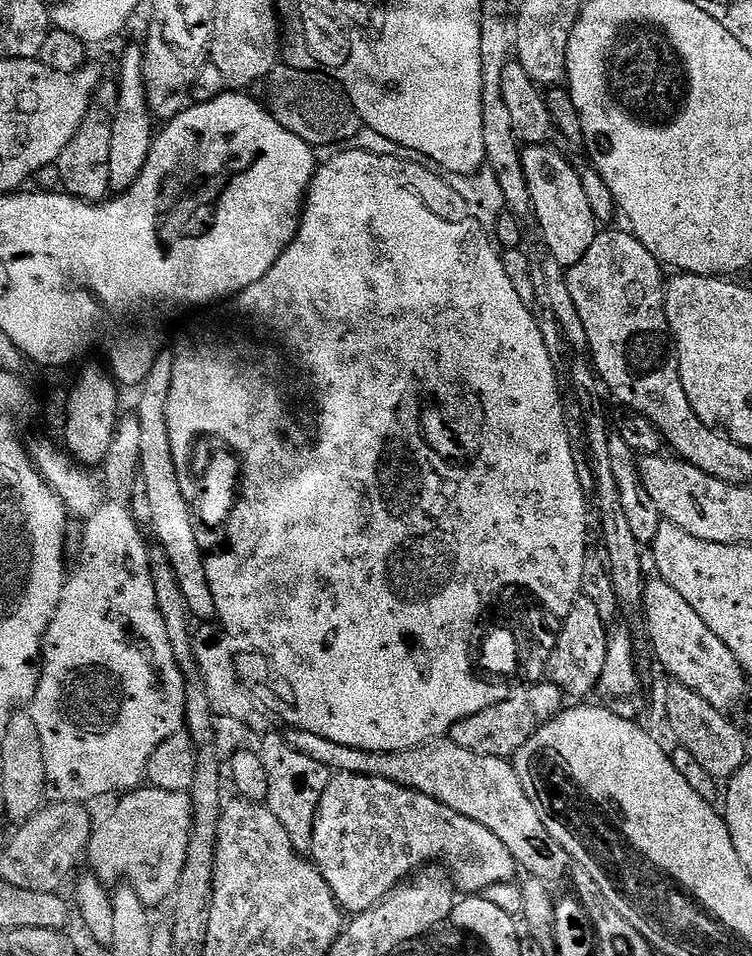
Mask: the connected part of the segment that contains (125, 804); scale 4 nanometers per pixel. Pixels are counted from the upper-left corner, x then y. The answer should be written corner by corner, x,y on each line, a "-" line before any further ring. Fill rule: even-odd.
143,786
136,792
128,792
124,794
121,802
118,804
116,809
115,819
112,819
111,823
107,824
106,834
103,840
103,853
102,857
105,860
105,865
108,868
152,868
152,872
156,874
158,880
162,880
166,886
174,886
177,889
181,887
184,877
184,866
186,864
186,853
185,853
185,840
188,837
188,824
189,824
189,804
188,800
183,796
168,795
164,793
158,786

